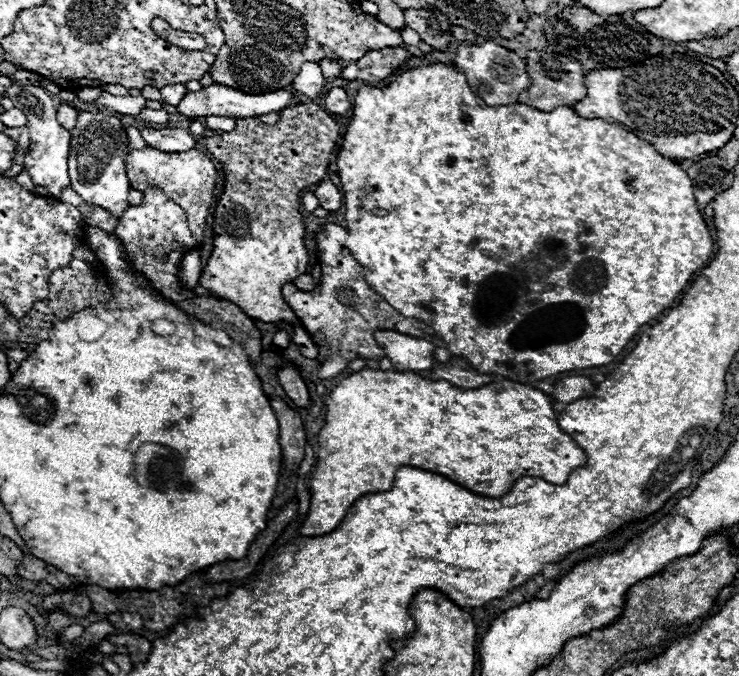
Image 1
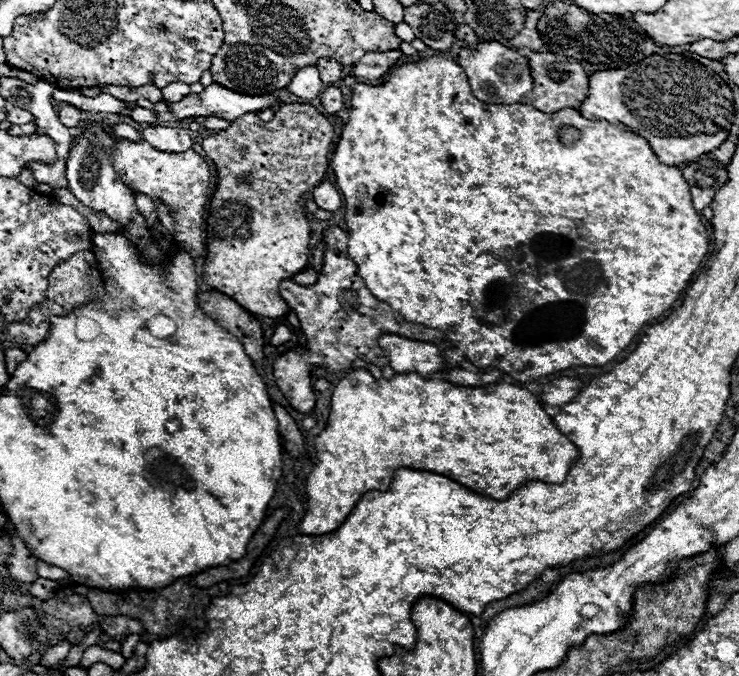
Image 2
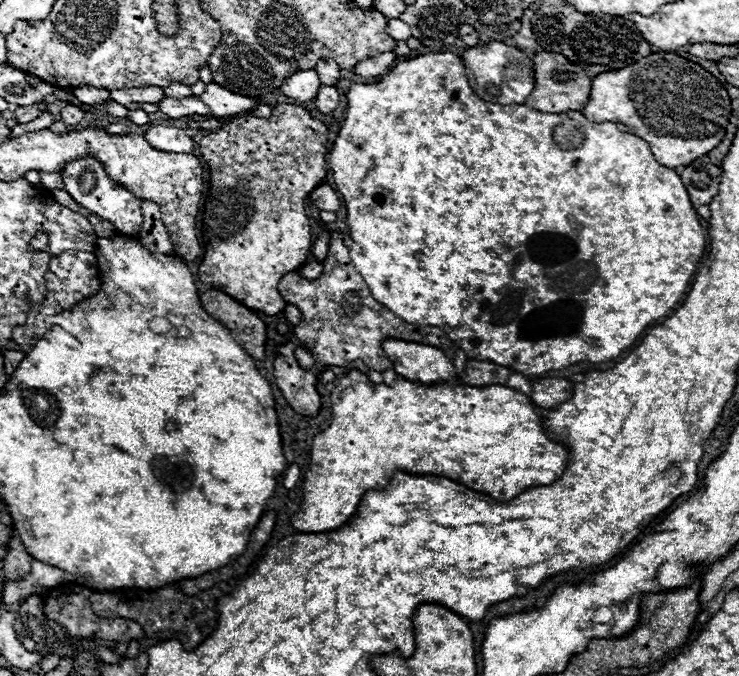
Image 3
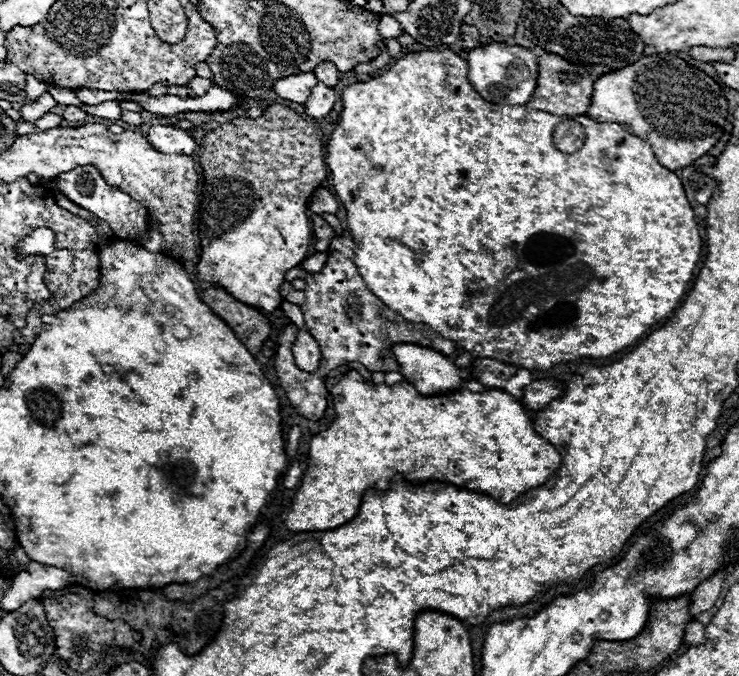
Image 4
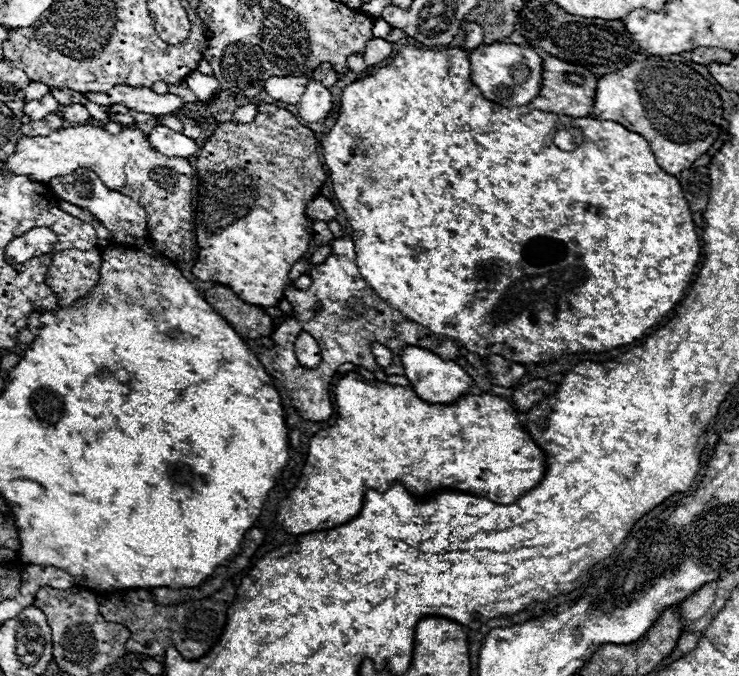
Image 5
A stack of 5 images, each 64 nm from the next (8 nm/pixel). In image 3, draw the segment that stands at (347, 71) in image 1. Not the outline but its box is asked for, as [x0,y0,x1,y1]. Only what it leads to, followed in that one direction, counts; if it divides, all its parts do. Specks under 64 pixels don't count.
[354,52,396,78]

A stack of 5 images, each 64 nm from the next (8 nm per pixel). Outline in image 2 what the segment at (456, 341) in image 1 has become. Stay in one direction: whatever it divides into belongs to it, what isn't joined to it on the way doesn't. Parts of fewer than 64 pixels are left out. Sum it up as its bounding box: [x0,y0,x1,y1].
[332,56,708,382]

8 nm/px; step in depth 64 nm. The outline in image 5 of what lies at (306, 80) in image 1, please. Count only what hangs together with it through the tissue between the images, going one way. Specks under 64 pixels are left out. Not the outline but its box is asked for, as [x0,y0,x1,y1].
[264,76,306,104]

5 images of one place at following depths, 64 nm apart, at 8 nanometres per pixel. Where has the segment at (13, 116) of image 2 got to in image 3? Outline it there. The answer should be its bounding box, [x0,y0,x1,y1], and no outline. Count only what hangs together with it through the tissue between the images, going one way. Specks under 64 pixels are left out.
[14,104,40,124]

